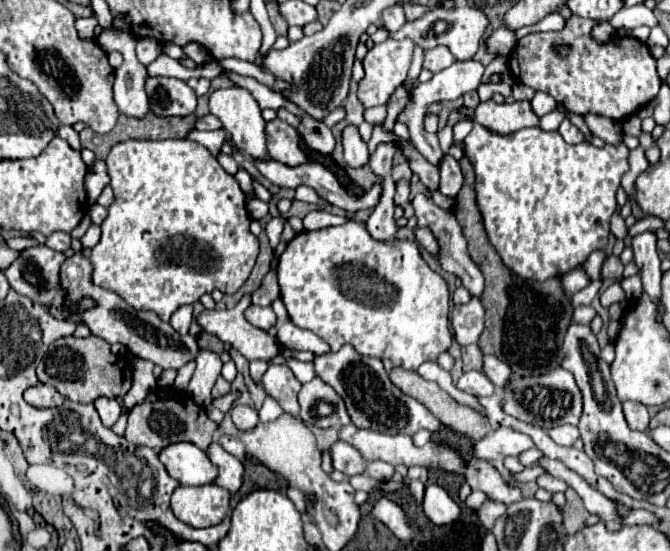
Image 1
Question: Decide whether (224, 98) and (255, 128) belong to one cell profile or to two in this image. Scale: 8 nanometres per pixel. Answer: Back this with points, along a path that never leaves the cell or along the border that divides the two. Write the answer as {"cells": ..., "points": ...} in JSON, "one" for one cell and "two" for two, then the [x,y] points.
{"cells":"one","points":[[233,116]]}

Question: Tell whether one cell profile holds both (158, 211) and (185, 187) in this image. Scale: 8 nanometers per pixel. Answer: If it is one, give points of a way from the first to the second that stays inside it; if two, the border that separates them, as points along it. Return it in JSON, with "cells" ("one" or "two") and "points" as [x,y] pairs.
{"cells":"one","points":[[180,195]]}

